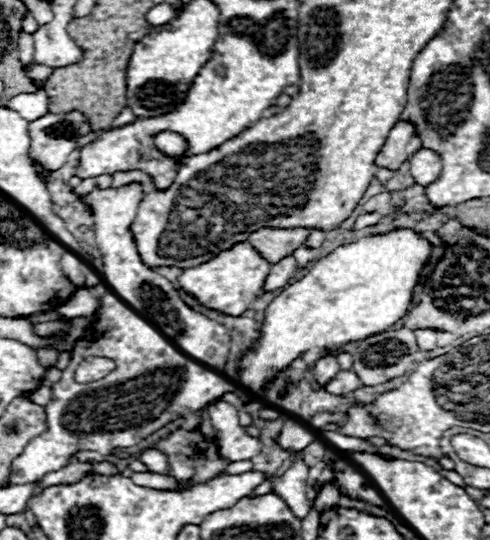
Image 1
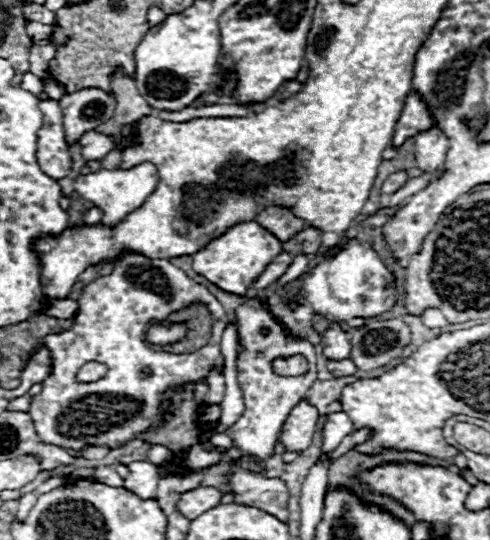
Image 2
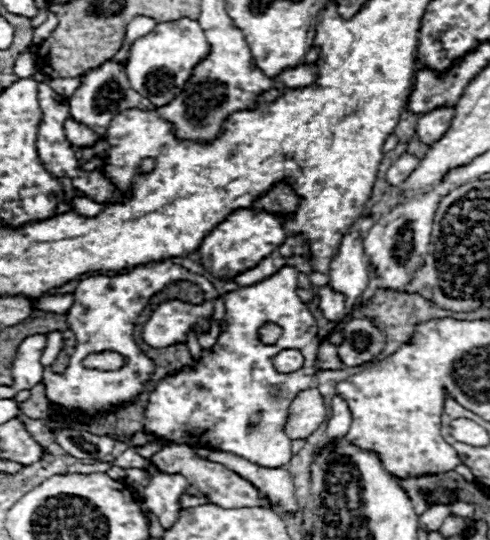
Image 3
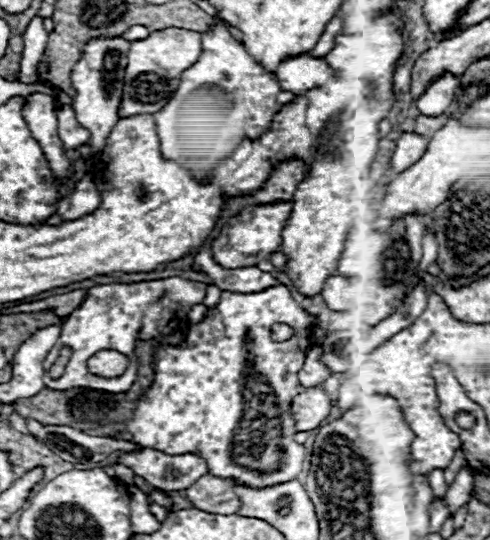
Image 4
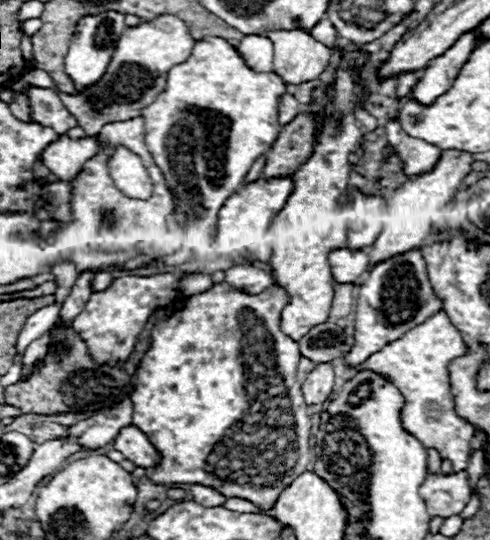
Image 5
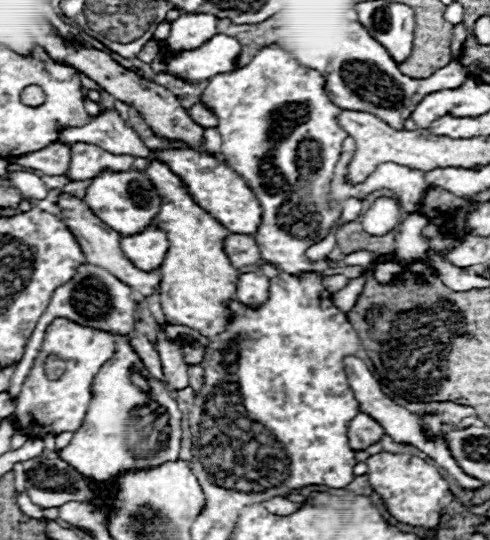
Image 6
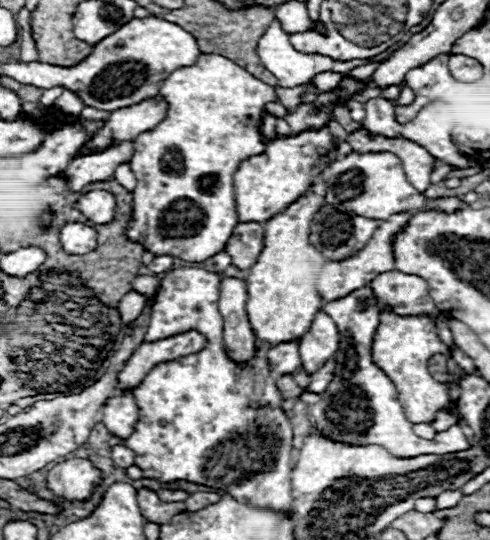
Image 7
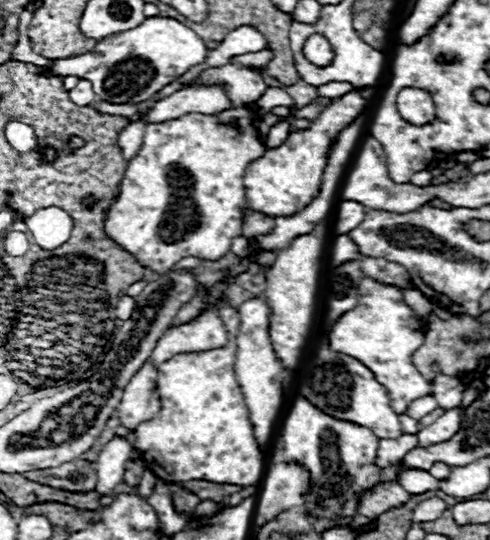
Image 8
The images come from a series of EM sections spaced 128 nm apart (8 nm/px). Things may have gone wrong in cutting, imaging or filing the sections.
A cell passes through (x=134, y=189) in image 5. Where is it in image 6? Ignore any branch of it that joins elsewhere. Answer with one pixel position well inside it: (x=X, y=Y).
(x=376, y=142)

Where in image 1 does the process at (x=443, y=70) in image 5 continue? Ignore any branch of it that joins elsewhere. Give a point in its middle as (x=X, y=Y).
(x=426, y=165)

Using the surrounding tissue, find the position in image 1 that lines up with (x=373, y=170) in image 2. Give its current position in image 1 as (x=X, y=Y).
(x=368, y=176)

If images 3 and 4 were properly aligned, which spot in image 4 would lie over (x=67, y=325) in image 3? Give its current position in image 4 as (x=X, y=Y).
(x=68, y=332)

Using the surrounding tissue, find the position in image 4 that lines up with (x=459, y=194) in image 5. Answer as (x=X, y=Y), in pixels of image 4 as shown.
(x=463, y=185)

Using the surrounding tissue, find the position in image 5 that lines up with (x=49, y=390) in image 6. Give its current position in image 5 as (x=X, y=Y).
(x=445, y=390)

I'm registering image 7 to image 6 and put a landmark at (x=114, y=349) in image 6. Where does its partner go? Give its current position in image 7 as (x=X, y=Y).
(x=375, y=349)

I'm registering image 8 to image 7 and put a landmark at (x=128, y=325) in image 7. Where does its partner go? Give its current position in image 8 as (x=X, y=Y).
(x=136, y=328)

